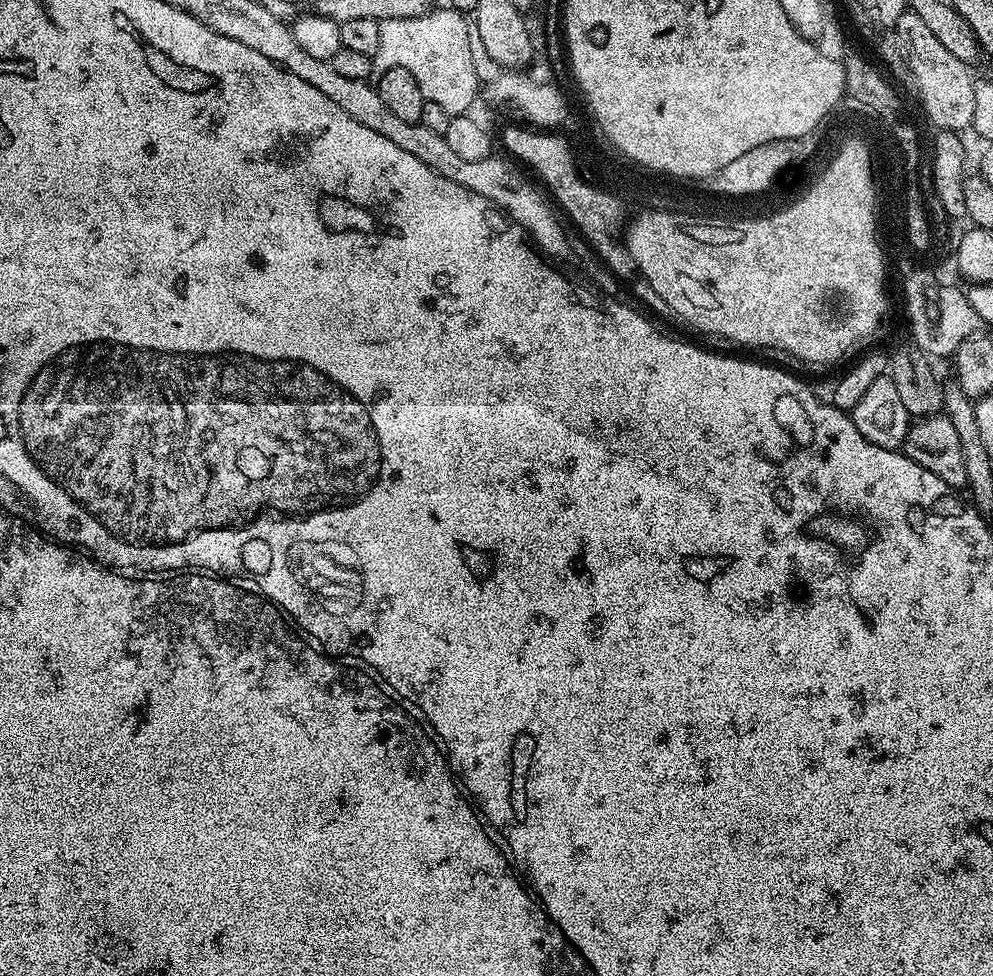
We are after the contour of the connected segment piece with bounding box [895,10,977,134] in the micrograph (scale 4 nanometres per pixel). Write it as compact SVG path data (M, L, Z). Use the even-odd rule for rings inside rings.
M905 10L902 18L898 18L895 32L906 49L907 75L912 75L912 80L916 83L916 92L920 95L920 104L924 107L924 112L928 115L928 120L933 124L933 129L942 132L963 133L971 129L974 118L974 90L977 81L972 80L973 69L969 65L963 64L938 38L934 38L934 33L926 27L926 22L918 18L918 14Z

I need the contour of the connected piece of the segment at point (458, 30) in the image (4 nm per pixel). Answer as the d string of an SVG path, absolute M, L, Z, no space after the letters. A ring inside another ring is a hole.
M441 6L418 18L384 19L380 21L381 45L373 56L373 71L404 69L418 81L424 100L437 102L448 116L465 115L478 98L480 83L470 51L470 24L456 9Z

